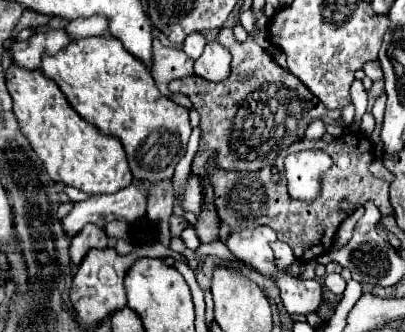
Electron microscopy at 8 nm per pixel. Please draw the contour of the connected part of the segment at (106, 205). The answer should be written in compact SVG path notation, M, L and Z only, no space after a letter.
M131 184L117 194L91 196L83 202L77 202L61 222L63 230L67 230L67 234L73 238L79 234L79 230L83 230L85 224L95 224L99 228L105 228L105 224L111 220L123 220L131 224L145 214L145 208L147 192L141 192L135 184Z

